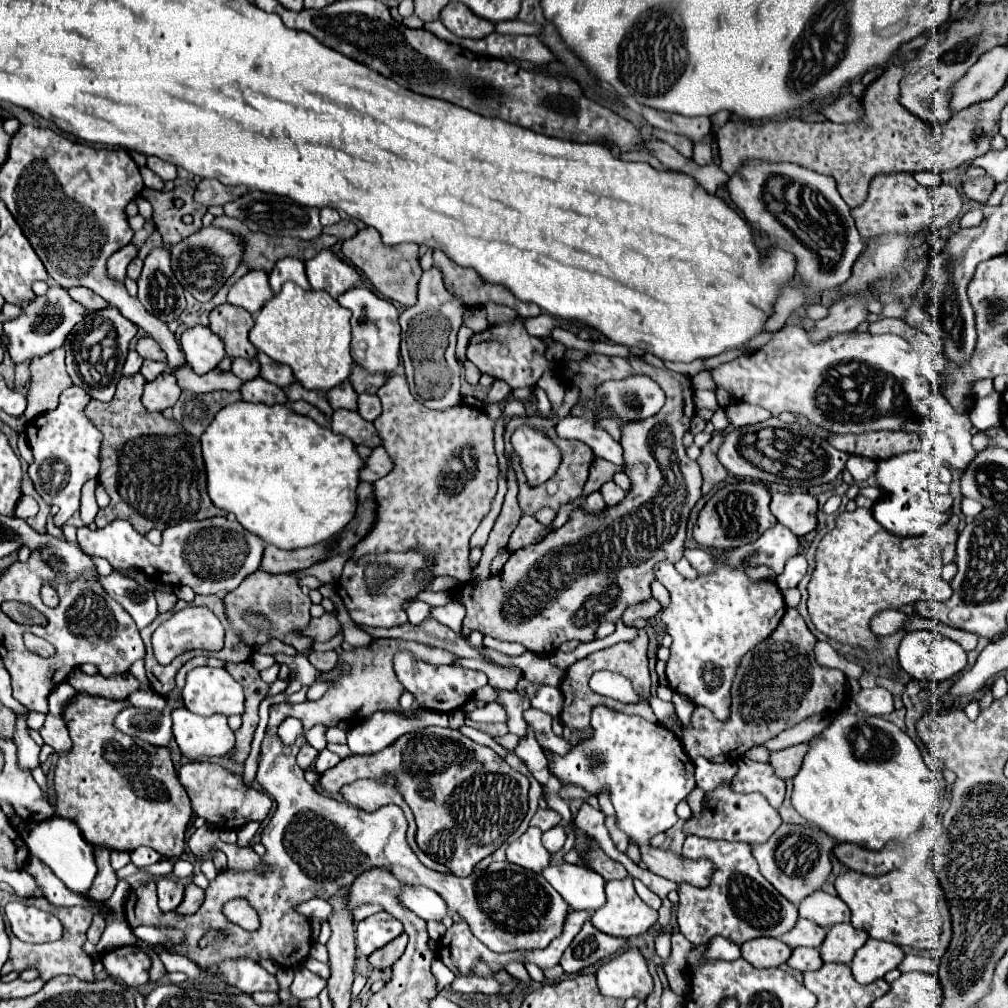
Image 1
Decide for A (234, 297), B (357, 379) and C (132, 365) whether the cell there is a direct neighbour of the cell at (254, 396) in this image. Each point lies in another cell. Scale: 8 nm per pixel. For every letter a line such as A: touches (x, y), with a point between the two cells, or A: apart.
A: apart
B: apart
C: apart

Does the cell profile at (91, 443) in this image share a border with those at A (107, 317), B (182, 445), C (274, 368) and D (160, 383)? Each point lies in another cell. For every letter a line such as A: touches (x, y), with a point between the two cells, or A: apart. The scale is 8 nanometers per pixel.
A: touches (84, 390)
B: touches (98, 430)
C: apart
D: apart

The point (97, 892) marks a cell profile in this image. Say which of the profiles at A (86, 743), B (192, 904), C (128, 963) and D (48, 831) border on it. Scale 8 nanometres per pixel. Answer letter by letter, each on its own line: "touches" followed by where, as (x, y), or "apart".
A: touches (104, 846)
B: apart
C: apart
D: touches (96, 868)

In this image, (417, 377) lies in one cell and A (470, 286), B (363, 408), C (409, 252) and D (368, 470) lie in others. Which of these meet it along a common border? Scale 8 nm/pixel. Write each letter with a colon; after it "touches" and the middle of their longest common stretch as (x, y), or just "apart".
A: touches (447, 287)
B: apart
C: touches (417, 291)
D: apart

